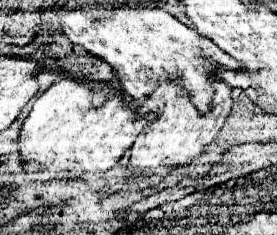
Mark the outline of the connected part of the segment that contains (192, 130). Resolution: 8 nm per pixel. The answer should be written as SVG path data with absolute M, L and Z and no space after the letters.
M214 79L212 83L216 87L216 95L214 95L214 103L212 103L210 113L200 117L196 107L190 103L190 99L186 95L180 95L180 97L176 97L176 101L166 103L164 111L154 121L150 121L146 125L142 135L138 135L136 145L130 149L126 177L138 175L140 177L140 181L138 181L140 191L162 183L164 177L174 171L172 167L196 163L196 159L204 153L204 147L216 139L216 135L222 129L222 125L230 113L230 107L232 107L232 97L230 97L232 87L220 79Z

